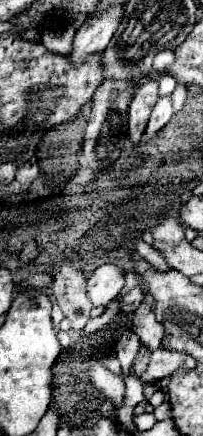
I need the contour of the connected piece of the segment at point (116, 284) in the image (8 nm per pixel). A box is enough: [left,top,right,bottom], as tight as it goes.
[87,265,125,305]

